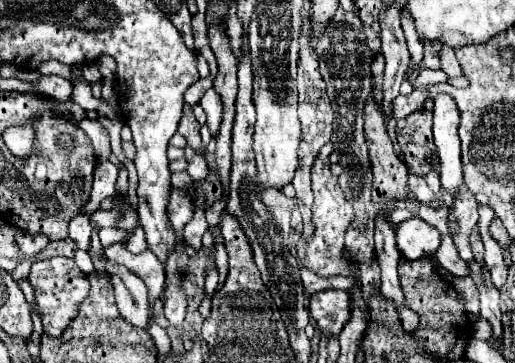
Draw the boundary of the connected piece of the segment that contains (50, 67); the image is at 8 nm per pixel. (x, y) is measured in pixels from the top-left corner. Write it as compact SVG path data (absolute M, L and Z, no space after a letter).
M48 59L48 61L42 61L38 71L42 75L50 75L50 73L56 73L56 75L64 75L66 79L70 79L70 69L68 65L62 65L60 61L54 61L54 59Z

